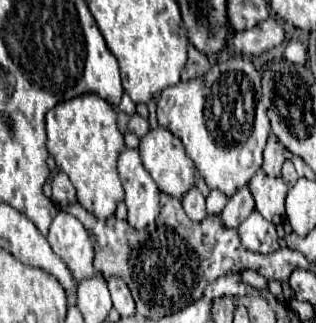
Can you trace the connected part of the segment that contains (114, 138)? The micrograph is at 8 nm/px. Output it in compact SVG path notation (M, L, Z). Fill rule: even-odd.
M81 94L51 108L45 116L45 124L47 124L45 126L47 150L55 158L57 168L65 172L73 182L77 190L77 202L97 218L109 218L111 214L115 214L117 204L123 200L123 186L117 174L117 158L125 150L125 142L123 142L123 134L117 128L113 106L107 104L103 98L99 98L97 94Z

